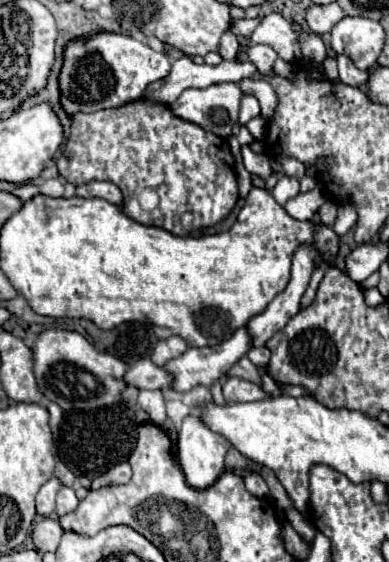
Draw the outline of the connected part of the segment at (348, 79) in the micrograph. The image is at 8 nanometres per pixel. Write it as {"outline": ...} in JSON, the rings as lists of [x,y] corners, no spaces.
{"outline":[[[337,56],[337,64],[339,64],[339,78],[343,84],[349,86],[363,86],[369,82],[371,72],[369,70],[359,70],[347,56]]]}

